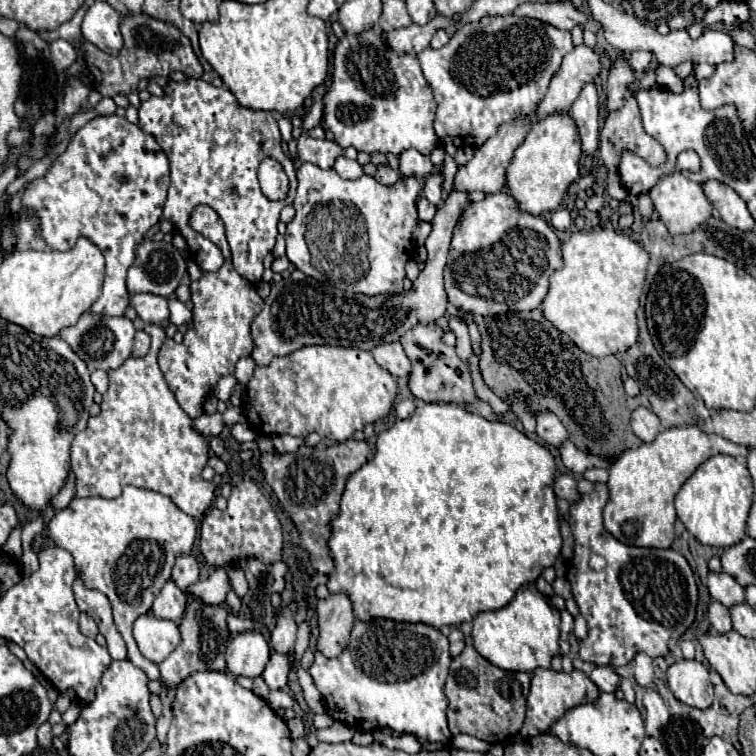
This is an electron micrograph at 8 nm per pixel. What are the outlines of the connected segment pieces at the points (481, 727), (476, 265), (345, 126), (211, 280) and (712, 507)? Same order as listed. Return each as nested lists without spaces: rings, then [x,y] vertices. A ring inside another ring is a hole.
[[[466,647],[452,659],[450,673],[444,683],[448,697],[448,725],[452,735],[468,733],[492,745],[504,743],[516,735],[526,715],[526,695],[530,691],[530,673],[512,673],[494,667],[474,647]]]
[[[500,191],[462,211],[444,267],[444,289],[454,307],[472,315],[538,309],[548,293],[552,271],[560,267],[564,261],[552,225],[544,217],[520,211],[516,199]]]
[[[374,29],[362,35],[344,35],[334,55],[334,83],[324,95],[322,127],[334,133],[340,147],[354,147],[364,153],[394,153],[416,149],[422,155],[438,145],[432,129],[436,101],[412,55],[396,55]]]
[[[230,259],[224,261],[216,273],[204,273],[199,280],[191,281],[190,291],[191,301],[194,301],[194,327],[186,331],[182,343],[166,341],[158,353],[158,363],[180,407],[188,413],[188,417],[196,419],[204,413],[204,399],[216,389],[218,379],[232,375],[236,361],[242,355],[248,357],[252,353],[254,345],[250,325],[252,319],[262,311],[264,299],[258,295],[256,287],[248,283],[248,279],[238,275]],[[222,287],[228,291],[216,293],[216,289]]]
[[[716,455],[704,461],[698,471],[682,485],[680,493],[676,495],[676,511],[686,531],[692,533],[702,545],[732,547],[746,535],[746,519],[752,497],[752,477],[748,475],[746,465],[738,463],[730,455]]]

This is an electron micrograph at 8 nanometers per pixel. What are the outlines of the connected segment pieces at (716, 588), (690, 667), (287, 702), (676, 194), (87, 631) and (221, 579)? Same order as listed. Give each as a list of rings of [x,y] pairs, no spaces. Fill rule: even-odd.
[[[712,573],[708,575],[708,589],[712,599],[724,603],[726,607],[734,607],[736,603],[744,603],[744,587],[740,587],[728,573]]]
[[[676,661],[666,671],[672,695],[696,709],[708,709],[714,701],[714,687],[708,679],[708,669],[698,661]]]
[[[272,690],[270,691],[267,703],[274,710],[278,708],[292,708],[294,705],[294,699],[282,690]]]
[[[680,171],[664,177],[660,183],[656,183],[650,189],[648,195],[652,197],[654,207],[660,213],[660,219],[668,227],[670,235],[682,235],[682,233],[688,233],[688,231],[696,231],[696,227],[706,223],[710,219],[710,215],[712,215],[712,203],[704,195],[702,185],[690,181]]]
[[[80,613],[80,631],[82,631],[86,637],[96,637],[96,635],[98,635],[98,627],[96,627],[94,619],[88,617],[86,613]]]
[[[216,569],[206,581],[198,581],[192,587],[188,587],[188,593],[202,599],[206,605],[222,605],[228,591],[230,591],[230,579],[224,569]]]

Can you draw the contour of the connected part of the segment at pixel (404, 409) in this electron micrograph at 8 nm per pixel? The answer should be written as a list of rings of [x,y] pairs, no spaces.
[[[404,399],[404,401],[396,403],[396,405],[394,405],[394,409],[396,409],[396,417],[398,417],[398,419],[408,419],[408,417],[412,415],[414,407],[416,407],[416,405],[414,405],[412,399]]]

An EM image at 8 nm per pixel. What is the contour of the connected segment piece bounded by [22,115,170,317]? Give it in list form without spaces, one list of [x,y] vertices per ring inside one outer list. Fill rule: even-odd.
[[[104,115],[80,127],[46,175],[30,181],[24,191],[22,209],[36,219],[46,245],[68,251],[84,235],[104,253],[106,279],[102,295],[90,309],[92,315],[124,315],[130,301],[126,271],[134,263],[136,245],[142,243],[144,233],[162,217],[168,185],[168,159],[156,139],[124,117]]]

